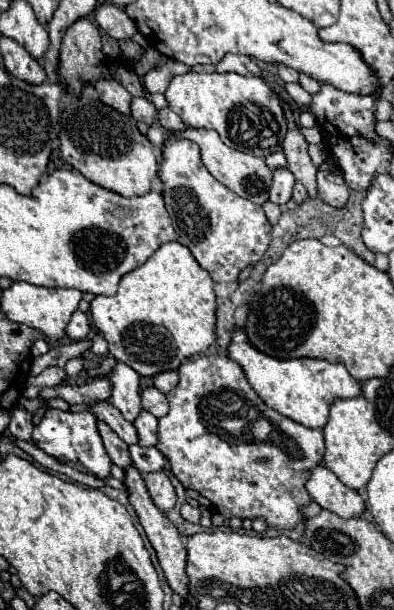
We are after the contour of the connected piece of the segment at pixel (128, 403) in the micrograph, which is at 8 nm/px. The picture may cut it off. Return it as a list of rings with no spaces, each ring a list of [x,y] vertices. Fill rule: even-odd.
[[[119,362],[111,370],[109,380],[113,382],[113,392],[111,392],[109,402],[115,408],[121,410],[121,414],[125,416],[125,420],[129,420],[133,424],[135,418],[143,410],[141,398],[139,398],[139,374],[131,366]]]

